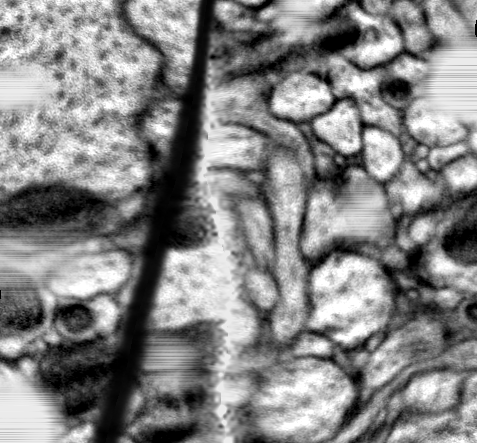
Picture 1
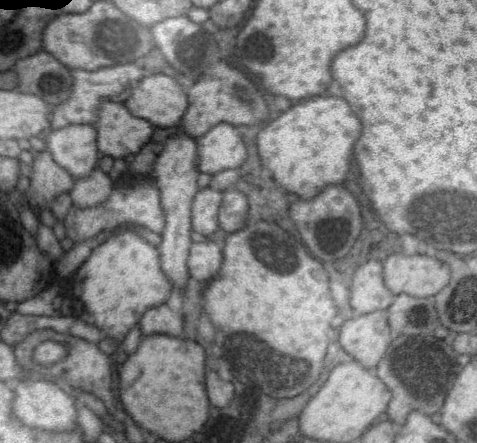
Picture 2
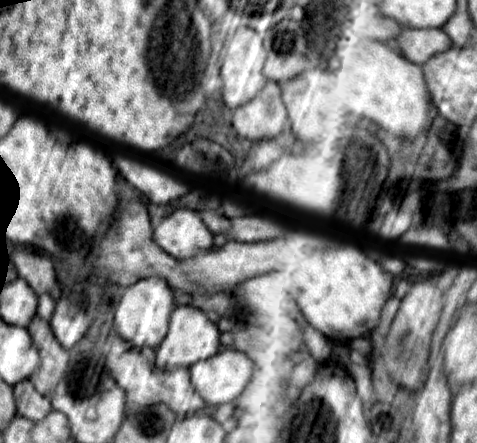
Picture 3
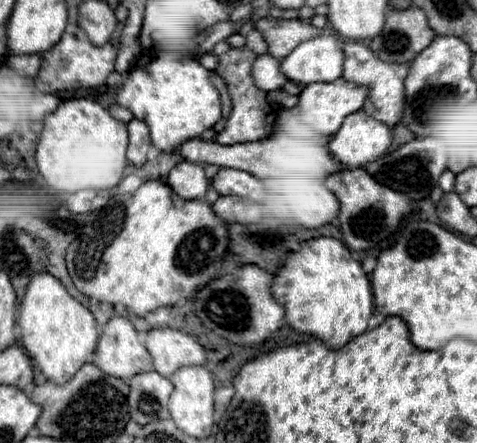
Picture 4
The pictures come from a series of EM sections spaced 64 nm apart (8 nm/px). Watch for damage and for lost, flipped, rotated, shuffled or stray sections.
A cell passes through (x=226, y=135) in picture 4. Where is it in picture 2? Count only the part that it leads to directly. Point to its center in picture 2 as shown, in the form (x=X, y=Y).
(x=137, y=202)

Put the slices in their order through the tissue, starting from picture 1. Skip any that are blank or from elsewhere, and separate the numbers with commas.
1, 3, 2, 4

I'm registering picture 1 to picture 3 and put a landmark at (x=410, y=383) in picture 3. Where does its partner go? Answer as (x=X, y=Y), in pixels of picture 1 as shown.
(x=443, y=339)

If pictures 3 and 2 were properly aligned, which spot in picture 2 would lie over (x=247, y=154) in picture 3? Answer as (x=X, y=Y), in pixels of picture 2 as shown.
(x=341, y=274)

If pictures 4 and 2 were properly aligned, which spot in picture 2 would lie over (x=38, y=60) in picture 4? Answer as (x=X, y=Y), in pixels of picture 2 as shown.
(x=89, y=412)

